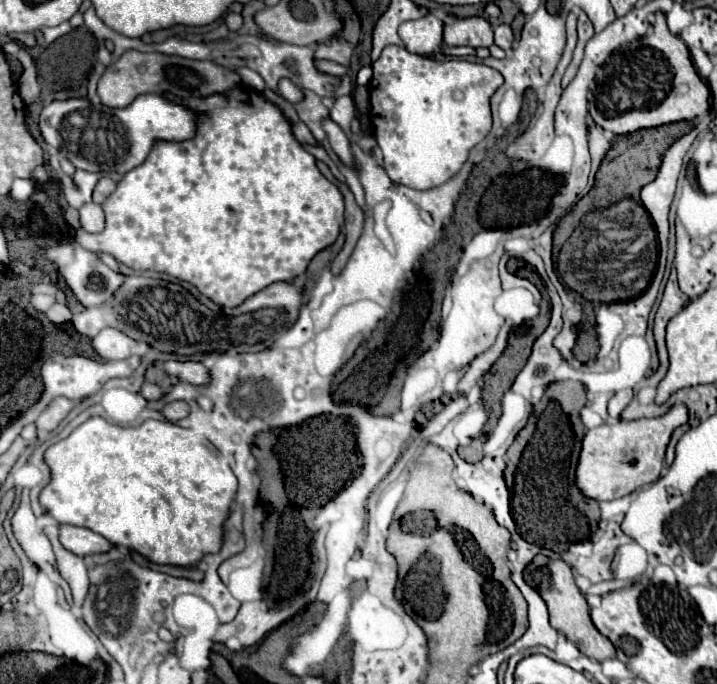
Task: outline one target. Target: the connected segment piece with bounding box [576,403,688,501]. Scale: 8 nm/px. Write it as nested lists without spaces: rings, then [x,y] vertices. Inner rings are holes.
[[[676,403],[662,417],[618,421],[614,425],[604,423],[596,429],[588,429],[582,439],[582,451],[576,465],[576,487],[580,487],[580,491],[590,499],[610,501],[656,481],[664,467],[664,453],[670,435],[684,423],[688,423],[688,409],[686,405]]]

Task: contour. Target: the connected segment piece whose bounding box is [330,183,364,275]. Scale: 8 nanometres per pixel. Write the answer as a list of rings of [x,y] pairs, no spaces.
[[[338,183],[338,187],[344,193],[344,201],[346,201],[346,243],[344,243],[342,251],[338,253],[338,257],[332,261],[330,271],[334,275],[338,275],[344,269],[344,265],[346,265],[348,257],[352,255],[352,249],[354,249],[354,245],[362,233],[362,227],[364,227],[364,211],[354,201],[352,191],[348,189],[346,183]]]

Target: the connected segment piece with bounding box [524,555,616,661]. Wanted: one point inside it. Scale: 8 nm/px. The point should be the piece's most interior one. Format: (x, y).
(569, 614)

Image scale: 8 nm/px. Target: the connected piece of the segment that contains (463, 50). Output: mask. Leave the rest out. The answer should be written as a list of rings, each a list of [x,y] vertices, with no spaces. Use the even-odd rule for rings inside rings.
[[[444,46],[442,47],[442,52],[450,57],[458,57],[458,58],[476,55],[476,50],[468,46],[460,46],[460,47]]]

